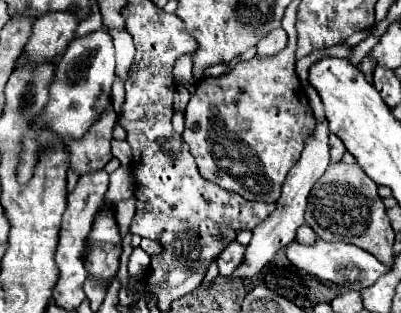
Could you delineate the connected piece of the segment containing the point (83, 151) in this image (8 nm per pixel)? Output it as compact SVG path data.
M109 102L105 112L81 138L67 140L67 146L71 150L71 170L85 174L103 168L111 160L111 132L115 122L117 114L113 110L113 102Z

